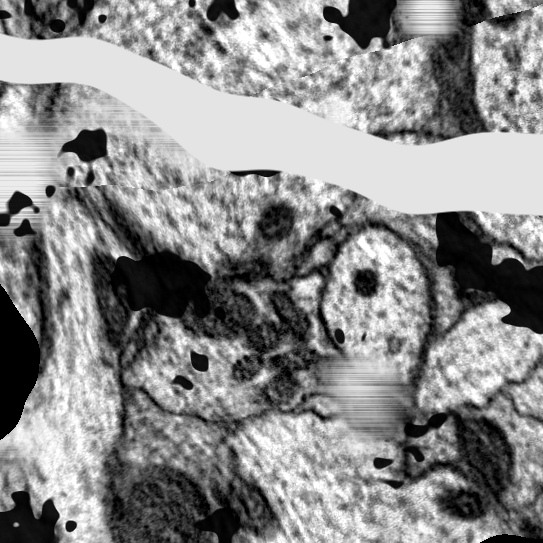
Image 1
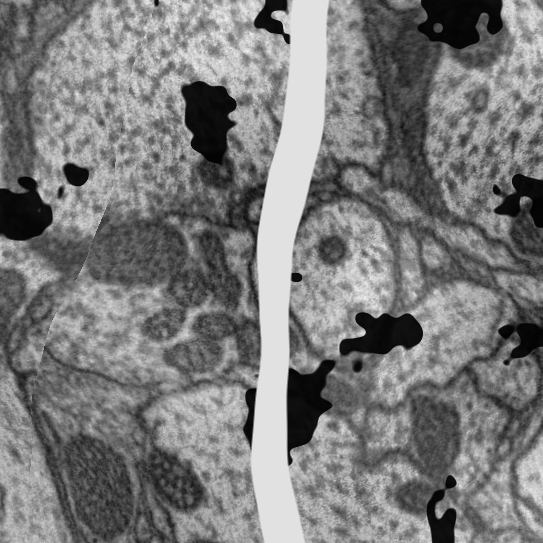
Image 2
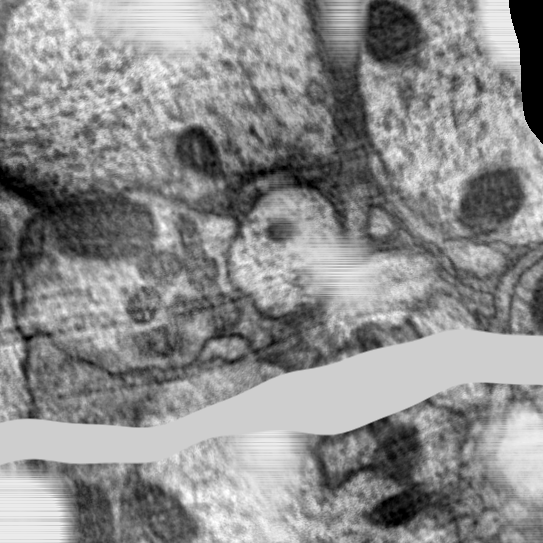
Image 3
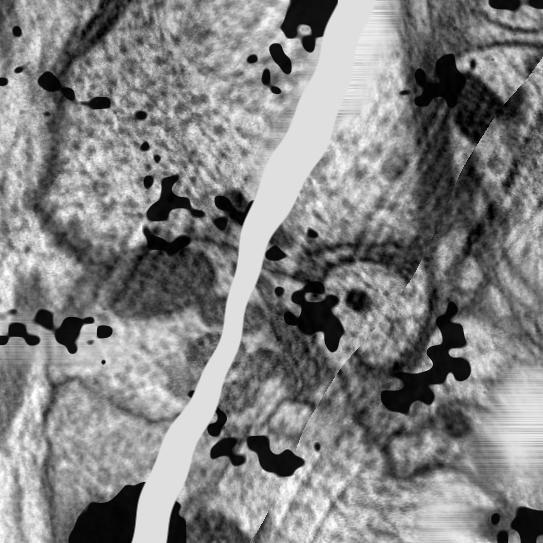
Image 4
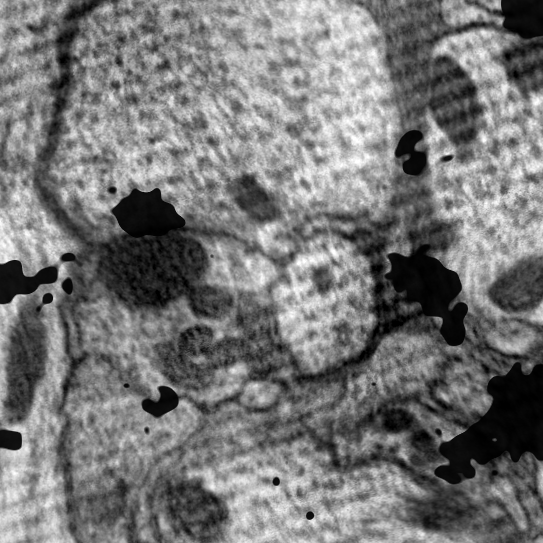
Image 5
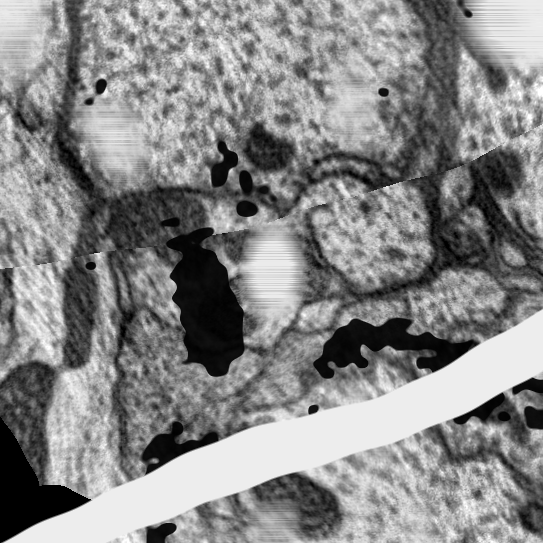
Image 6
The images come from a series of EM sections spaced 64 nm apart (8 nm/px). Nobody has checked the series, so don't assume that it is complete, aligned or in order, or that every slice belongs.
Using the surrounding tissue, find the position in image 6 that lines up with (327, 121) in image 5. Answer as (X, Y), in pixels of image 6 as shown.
(333, 59)

